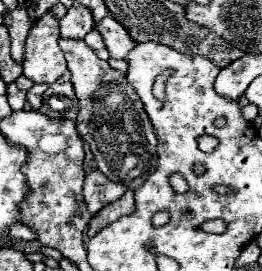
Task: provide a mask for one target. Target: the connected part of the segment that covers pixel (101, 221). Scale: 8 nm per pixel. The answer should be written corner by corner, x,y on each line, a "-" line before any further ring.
127,190
119,200
111,202
109,206
105,206
99,214
95,214
89,222
87,228
87,236
95,236
101,228
113,224
115,220
119,220
121,216
129,216
135,212
135,200
133,200
133,192

